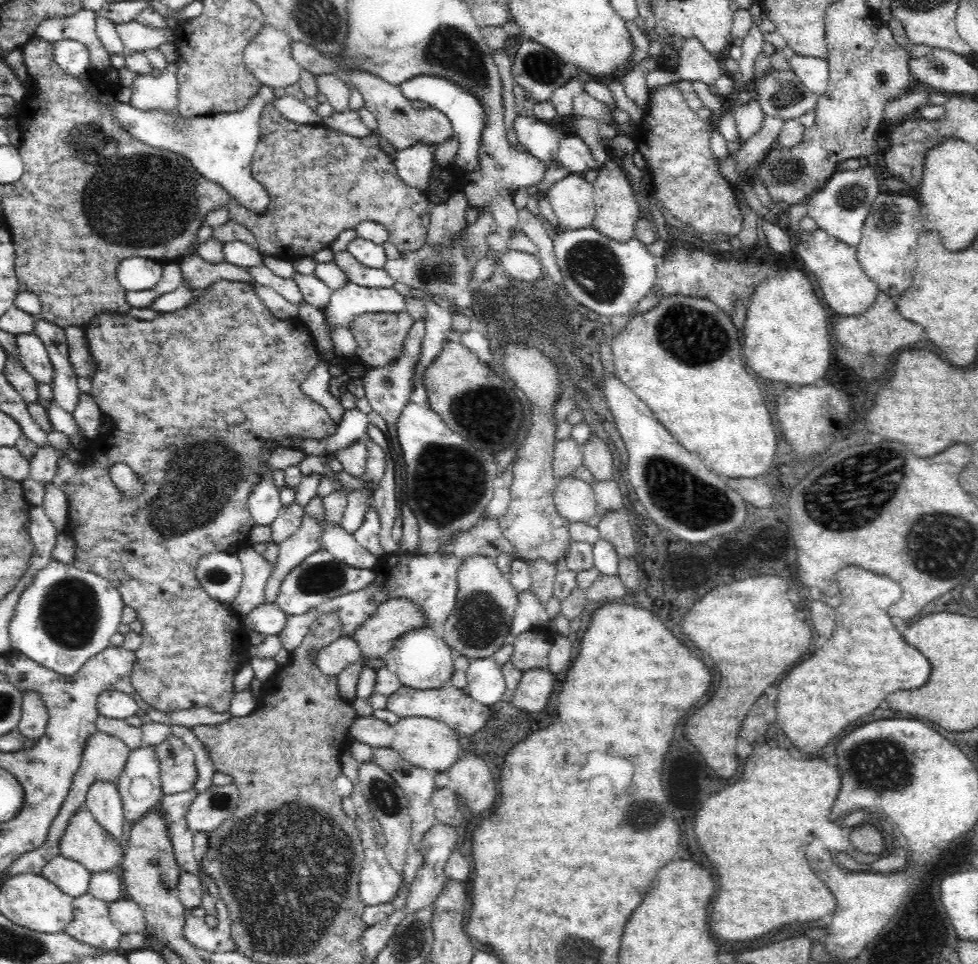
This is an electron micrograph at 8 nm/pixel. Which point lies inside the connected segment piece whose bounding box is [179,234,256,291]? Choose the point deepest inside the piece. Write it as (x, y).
(199, 274)

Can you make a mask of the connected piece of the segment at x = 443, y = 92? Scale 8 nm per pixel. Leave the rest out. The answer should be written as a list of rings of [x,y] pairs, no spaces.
[[[433,75],[416,76],[414,79],[406,80],[400,84],[401,94],[409,101],[422,100],[429,106],[433,106],[443,112],[452,123],[455,134],[460,139],[460,150],[453,163],[453,166],[462,169],[464,172],[472,172],[478,168],[478,146],[482,140],[482,133],[486,118],[484,118],[483,104],[475,95],[472,95],[466,88],[459,87],[450,80]]]

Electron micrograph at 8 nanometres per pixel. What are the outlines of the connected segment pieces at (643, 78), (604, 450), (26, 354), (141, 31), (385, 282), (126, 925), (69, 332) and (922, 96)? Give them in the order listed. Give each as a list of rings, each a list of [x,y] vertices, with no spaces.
[[[648,54],[638,64],[634,65],[630,72],[622,75],[620,82],[623,84],[625,95],[644,109],[644,104],[648,100],[649,88],[646,85],[647,77],[650,73],[658,71],[660,56],[653,57]]]
[[[590,434],[582,447],[583,464],[590,470],[597,482],[608,480],[614,475],[614,458],[605,438]]]
[[[32,334],[15,335],[20,362],[25,366],[38,384],[48,384],[54,380],[55,370],[45,344],[39,336]]]
[[[135,21],[116,25],[115,30],[127,52],[144,53],[159,48],[162,44],[171,44],[175,39],[174,33],[169,29],[154,29]]]
[[[346,251],[335,252],[332,261],[340,267],[348,281],[361,288],[394,289],[395,280],[386,272],[386,269],[368,268],[356,261]]]
[[[120,898],[109,903],[109,915],[121,934],[138,933],[143,938],[148,936],[142,909],[132,899]]]
[[[67,326],[64,329],[69,346],[69,359],[72,363],[73,371],[79,377],[92,378],[97,371],[97,362],[95,358],[92,358],[92,354],[90,354],[85,327]]]
[[[919,85],[918,90],[914,90],[914,92],[908,91],[901,97],[890,98],[884,106],[882,114],[883,125],[900,125],[906,118],[911,118],[918,106],[920,106],[932,92],[934,92],[934,90]]]

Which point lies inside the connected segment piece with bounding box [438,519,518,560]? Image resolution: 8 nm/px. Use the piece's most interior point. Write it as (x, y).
(486, 538)

